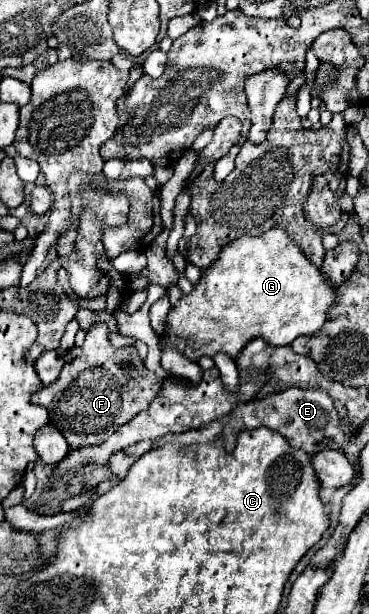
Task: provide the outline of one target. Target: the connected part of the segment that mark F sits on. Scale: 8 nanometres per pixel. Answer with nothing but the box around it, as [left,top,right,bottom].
[33,322,163,448]

